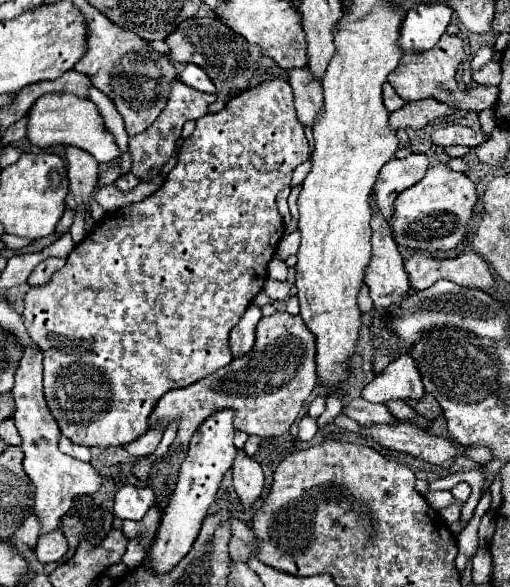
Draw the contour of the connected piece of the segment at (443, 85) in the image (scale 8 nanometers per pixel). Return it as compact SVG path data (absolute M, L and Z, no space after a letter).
M443 35L437 43L437 47L433 47L433 51L425 51L425 55L403 55L397 69L387 77L387 81L391 83L391 87L397 91L397 95L405 101L405 103L413 103L413 101L421 101L421 99L435 99L441 103L447 103L449 107L459 109L459 103L455 99L455 95L459 93L457 81L455 81L455 73L459 63L465 57L465 47L461 37L457 35Z

